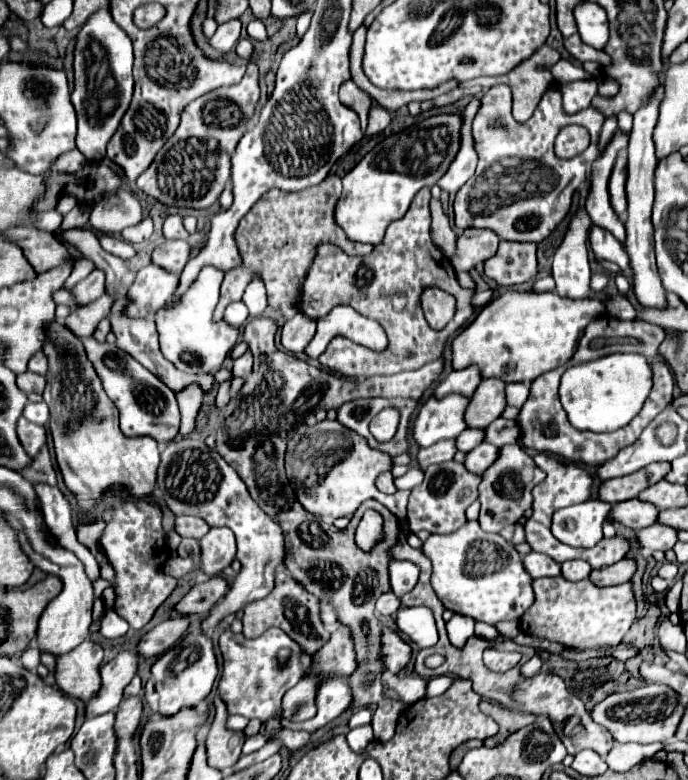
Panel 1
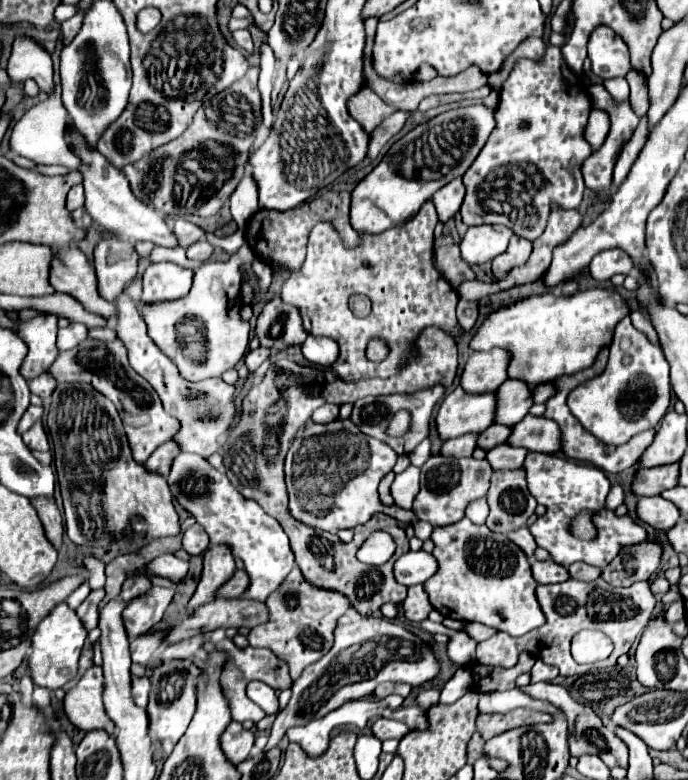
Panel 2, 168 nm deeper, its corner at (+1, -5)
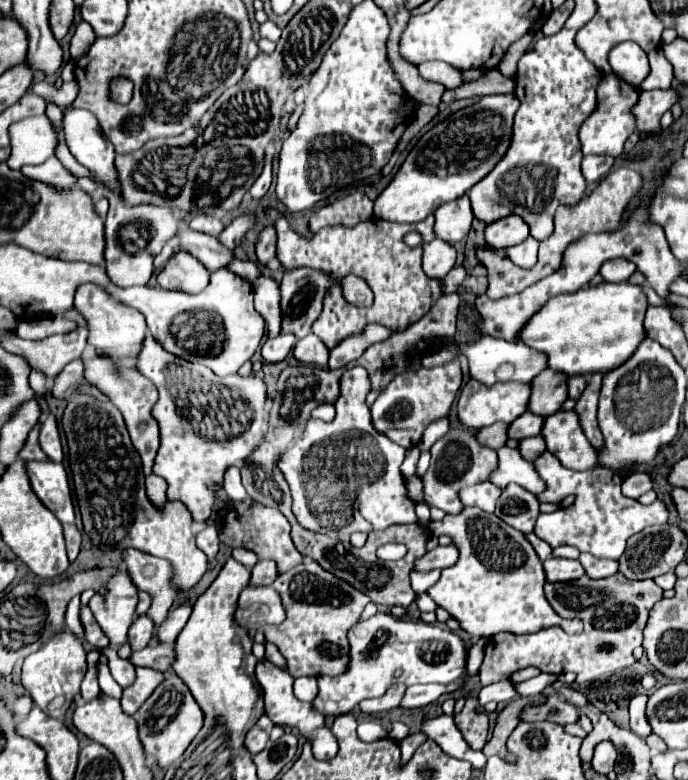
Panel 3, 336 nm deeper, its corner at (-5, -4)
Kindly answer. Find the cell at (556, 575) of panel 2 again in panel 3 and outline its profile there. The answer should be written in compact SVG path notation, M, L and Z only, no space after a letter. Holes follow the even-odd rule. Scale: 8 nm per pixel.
M555 557L545 559L545 561L543 561L543 569L545 569L545 575L547 575L547 581L549 581L549 583L579 579L579 577L585 573L579 561L555 559Z

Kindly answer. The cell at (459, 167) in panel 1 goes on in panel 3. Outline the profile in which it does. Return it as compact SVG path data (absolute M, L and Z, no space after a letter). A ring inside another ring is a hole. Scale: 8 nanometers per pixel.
M461 195L451 203L443 203L435 211L435 235L447 243L455 243L469 233L471 221L473 213L469 195Z

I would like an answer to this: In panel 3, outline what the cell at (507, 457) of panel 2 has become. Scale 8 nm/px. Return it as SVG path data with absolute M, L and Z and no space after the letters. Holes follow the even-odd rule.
M541 435L537 437L527 437L527 439L521 439L519 441L519 453L523 455L523 459L527 461L535 461L543 451L545 451L545 441Z

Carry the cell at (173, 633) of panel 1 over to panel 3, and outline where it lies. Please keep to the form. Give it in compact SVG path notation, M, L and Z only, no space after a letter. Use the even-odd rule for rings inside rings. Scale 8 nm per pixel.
M245 587L239 595L235 621L247 631L263 629L265 625L279 625L285 619L281 599L273 587Z

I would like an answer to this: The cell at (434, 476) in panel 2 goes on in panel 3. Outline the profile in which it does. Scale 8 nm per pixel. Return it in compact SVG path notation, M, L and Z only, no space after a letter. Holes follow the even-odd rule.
M465 427L451 429L445 437L441 437L431 447L431 465L429 465L429 471L423 475L425 503L429 507L437 507L449 515L459 515L463 511L459 491L473 483L489 481L491 471L495 471L495 467L497 467L497 453L493 449L477 443L475 431L465 429Z

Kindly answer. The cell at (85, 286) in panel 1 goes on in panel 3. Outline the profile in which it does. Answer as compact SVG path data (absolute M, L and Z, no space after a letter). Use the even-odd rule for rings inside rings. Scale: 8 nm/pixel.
M105 189L105 197L111 207L105 221L105 271L117 287L147 285L153 273L153 259L161 247L175 235L179 219L173 217L173 209L153 205L125 205L119 193Z

